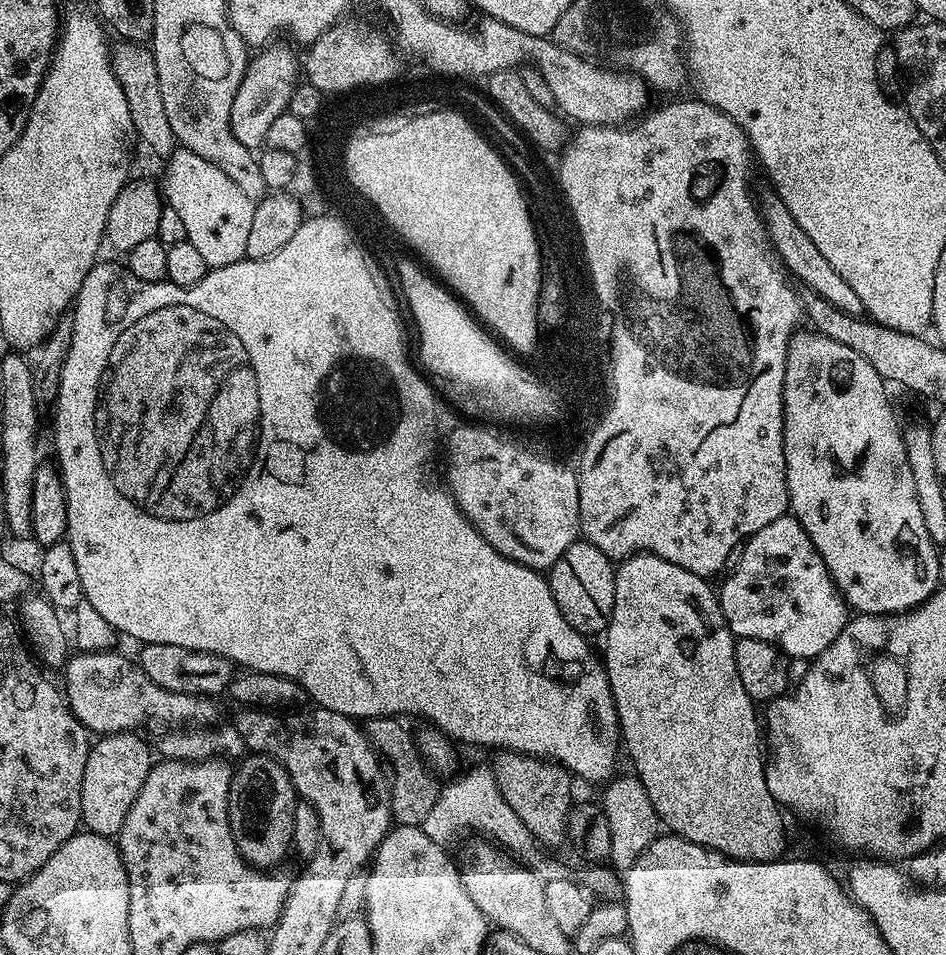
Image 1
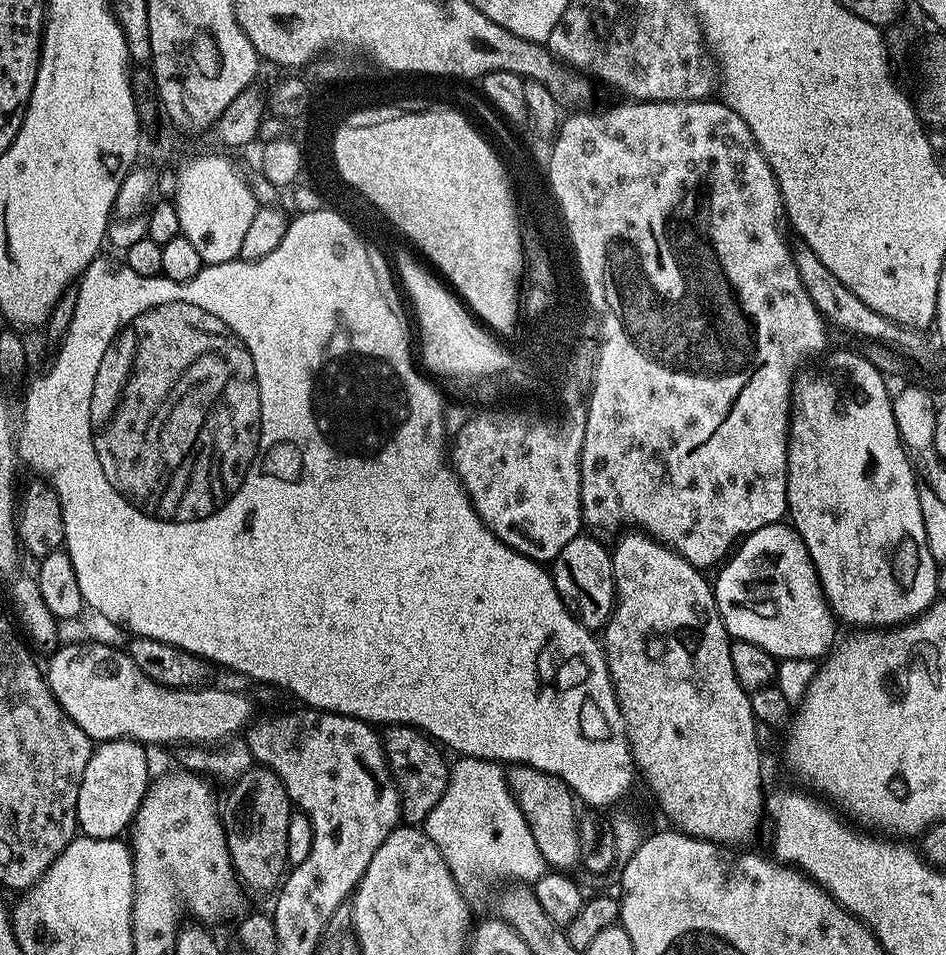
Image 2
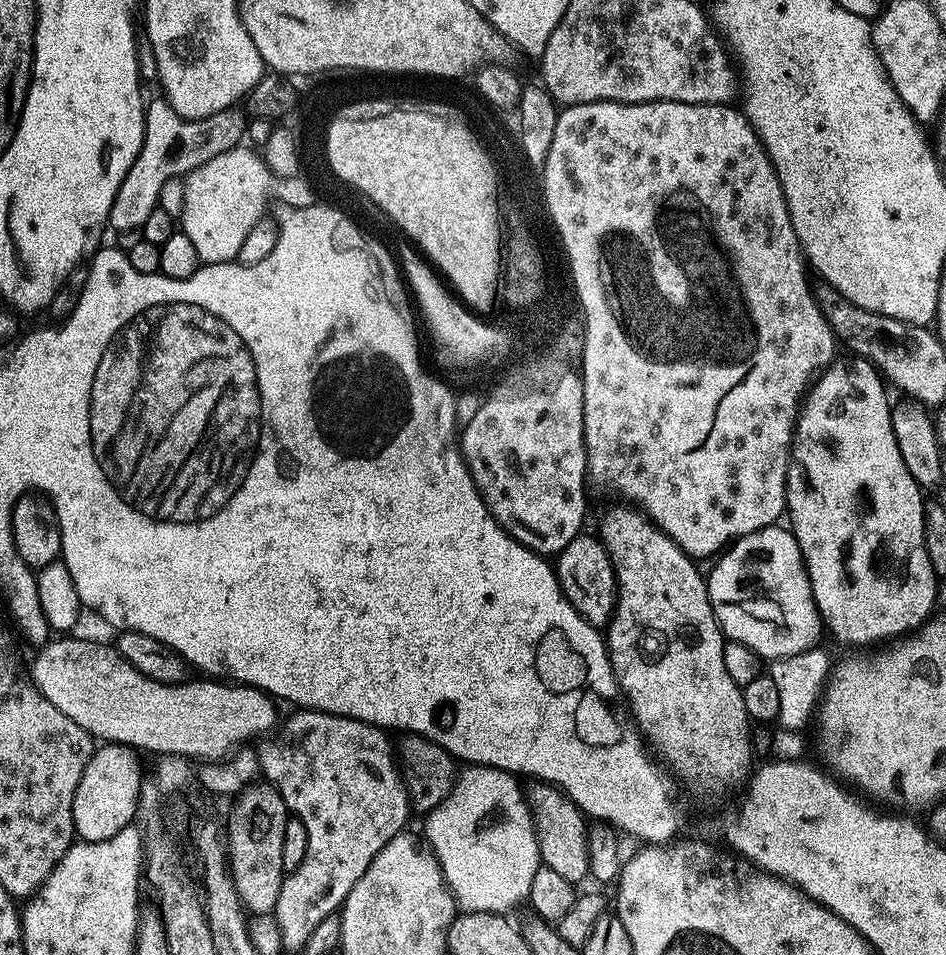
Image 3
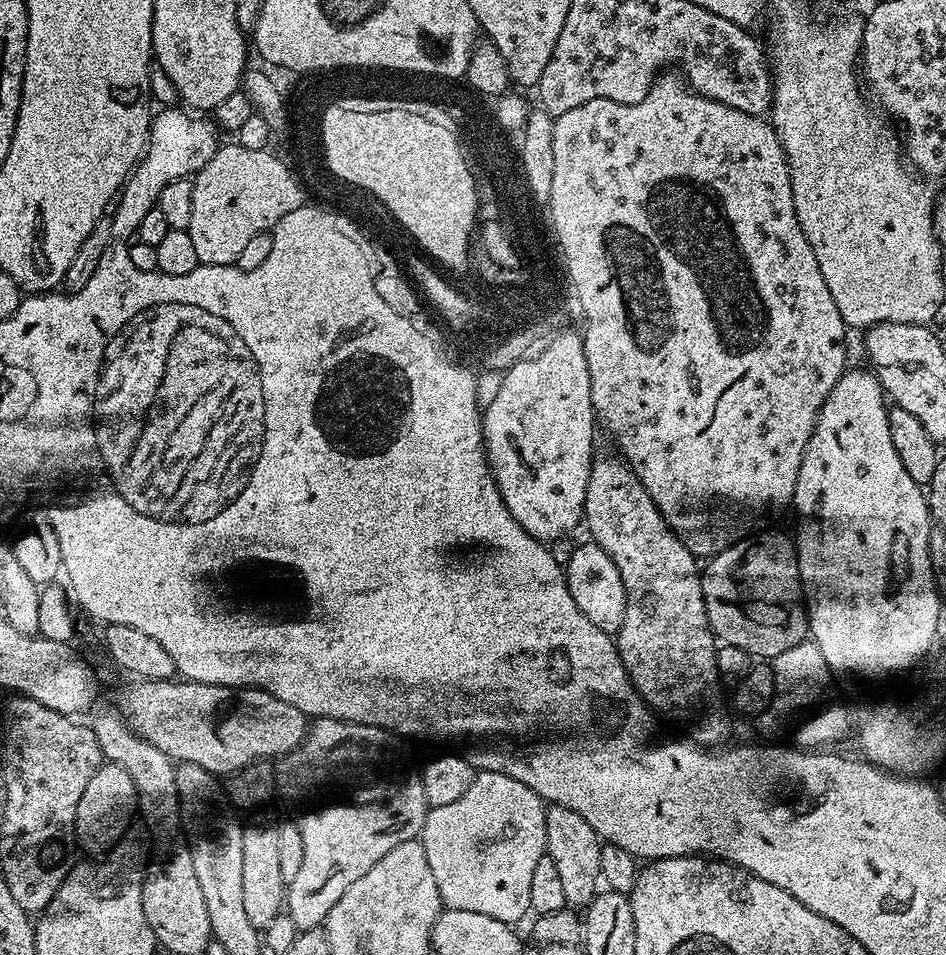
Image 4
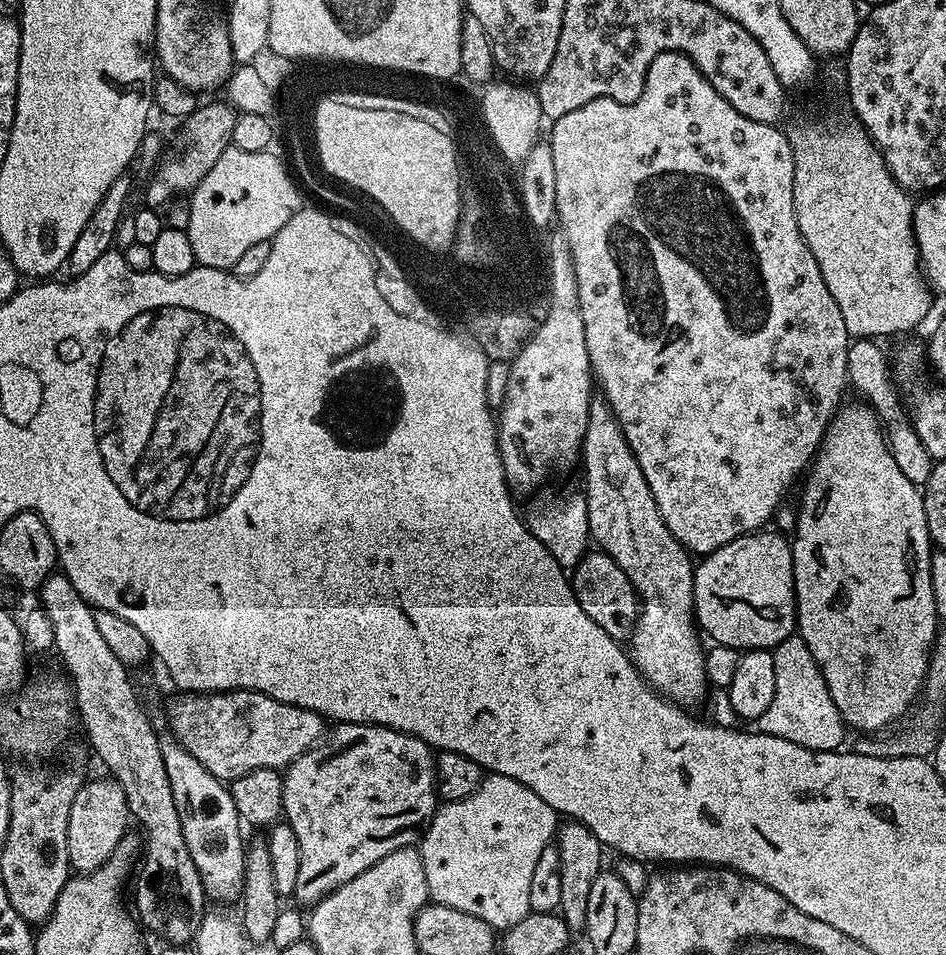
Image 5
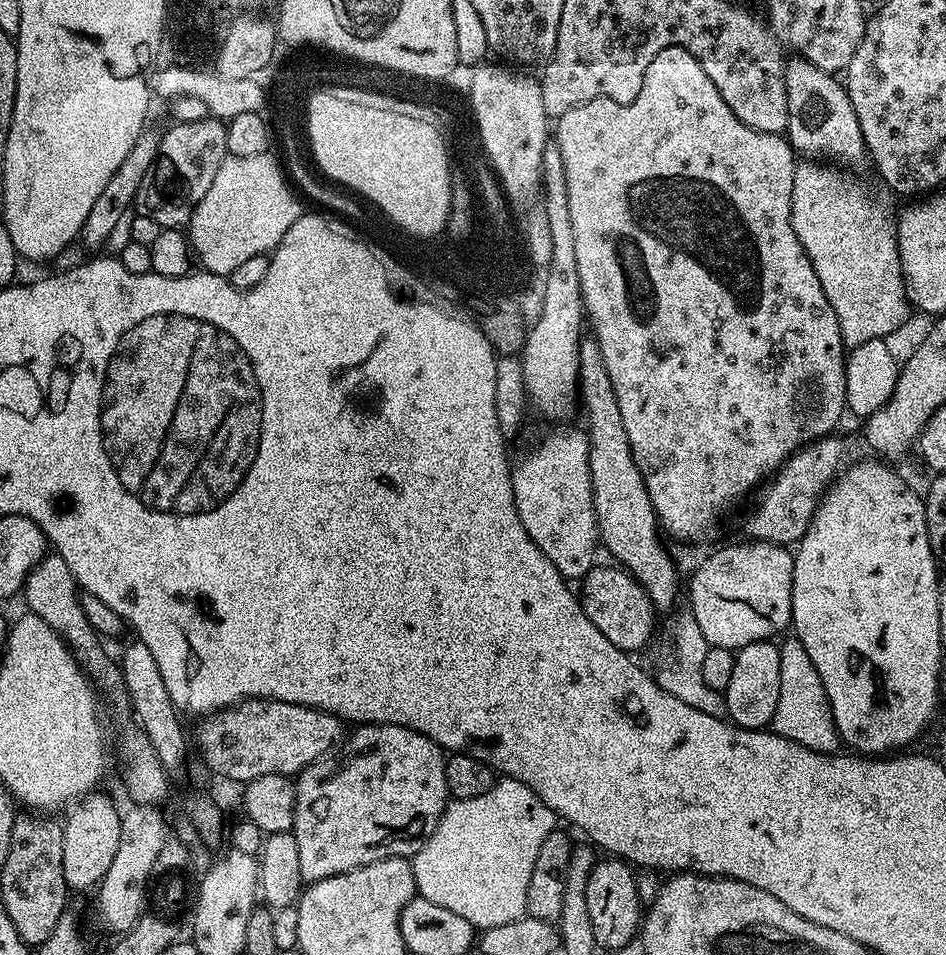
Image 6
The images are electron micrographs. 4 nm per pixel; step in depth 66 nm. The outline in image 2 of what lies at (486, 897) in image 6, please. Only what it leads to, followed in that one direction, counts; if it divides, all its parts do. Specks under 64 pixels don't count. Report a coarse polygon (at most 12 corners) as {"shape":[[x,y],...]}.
{"shape":[[460,756],[423,831],[465,894],[546,871],[497,761]]}

